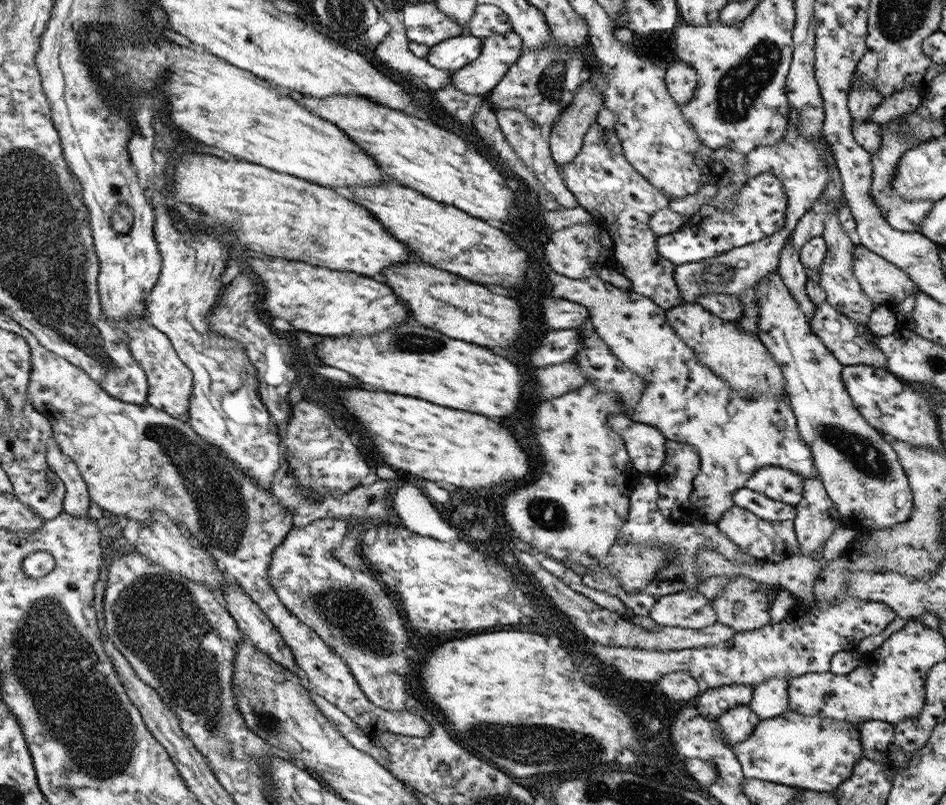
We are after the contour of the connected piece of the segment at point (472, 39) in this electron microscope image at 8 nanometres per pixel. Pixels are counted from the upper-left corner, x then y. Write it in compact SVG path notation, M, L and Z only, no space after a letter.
M464 34L447 38L438 45L431 46L425 59L440 70L460 70L481 55L481 40L477 36Z

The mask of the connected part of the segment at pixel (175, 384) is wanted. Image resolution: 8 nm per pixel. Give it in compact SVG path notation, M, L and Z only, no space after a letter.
M145 315L127 316L127 320L118 322L118 326L119 330L127 336L131 354L134 355L136 362L139 362L139 365L143 367L144 374L147 374L147 383L150 386L150 389L148 389L148 404L158 410L163 410L166 414L170 414L182 422L188 422L190 420L190 398L194 388L194 375L186 363L183 362L183 359L176 354L175 347L172 346L172 340L168 339L164 332L156 329L156 326L152 326Z

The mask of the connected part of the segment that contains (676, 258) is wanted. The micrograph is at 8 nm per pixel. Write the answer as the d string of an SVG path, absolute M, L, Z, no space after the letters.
M770 170L750 178L747 184L732 195L734 211L718 211L711 205L704 205L699 212L692 215L690 224L676 233L659 237L656 246L659 247L660 257L676 265L684 265L688 262L700 262L711 260L714 256L720 256L722 252L756 243L768 236L780 231L785 224L787 200L784 194L782 181Z

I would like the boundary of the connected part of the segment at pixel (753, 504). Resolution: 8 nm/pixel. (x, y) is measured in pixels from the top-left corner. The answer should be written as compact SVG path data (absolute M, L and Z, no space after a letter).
M749 488L736 490L734 494L735 505L744 507L759 515L760 518L774 520L794 520L795 507L784 502L772 500L765 494L754 492Z

